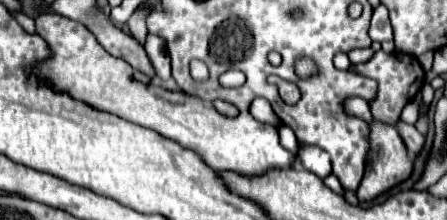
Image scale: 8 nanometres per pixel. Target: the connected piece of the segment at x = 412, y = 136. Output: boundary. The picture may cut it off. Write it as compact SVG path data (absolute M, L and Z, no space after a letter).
M398 120L398 122L396 122L396 128L398 128L398 132L400 132L400 136L402 136L408 152L410 152L412 156L418 154L420 148L422 148L422 144L424 144L424 136L422 136L412 124L406 124L404 120Z

